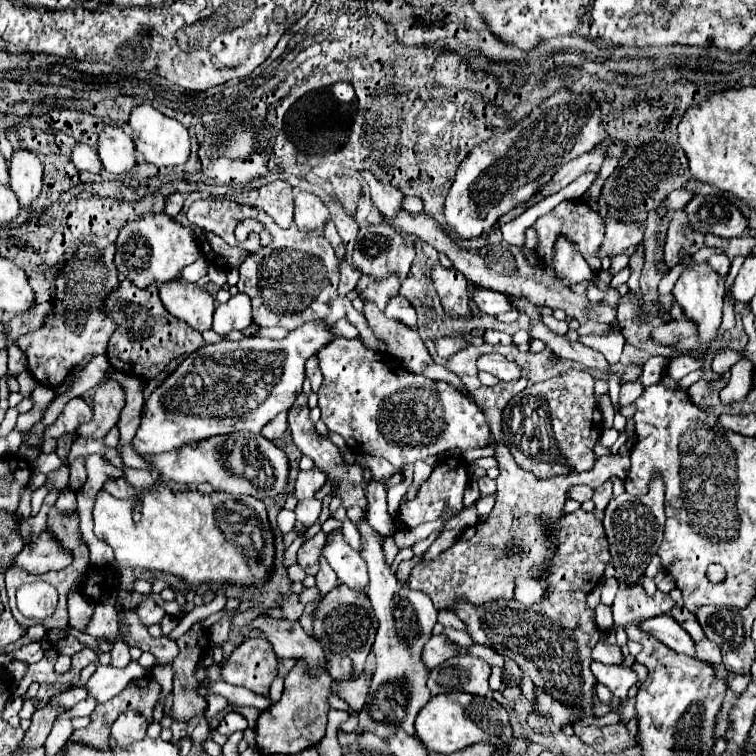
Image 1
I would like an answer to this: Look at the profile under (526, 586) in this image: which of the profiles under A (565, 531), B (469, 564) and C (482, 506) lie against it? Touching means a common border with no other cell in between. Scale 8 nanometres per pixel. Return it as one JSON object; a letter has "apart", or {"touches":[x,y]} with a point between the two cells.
{"A":{"touches":[536,601]},"B":{"touches":[522,576]},"C":"apart"}

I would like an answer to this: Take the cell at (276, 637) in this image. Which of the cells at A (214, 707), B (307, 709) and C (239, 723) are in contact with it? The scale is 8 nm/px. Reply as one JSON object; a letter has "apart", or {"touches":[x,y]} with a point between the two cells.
{"A":"apart","B":{"touches":[309,665]},"C":"apart"}

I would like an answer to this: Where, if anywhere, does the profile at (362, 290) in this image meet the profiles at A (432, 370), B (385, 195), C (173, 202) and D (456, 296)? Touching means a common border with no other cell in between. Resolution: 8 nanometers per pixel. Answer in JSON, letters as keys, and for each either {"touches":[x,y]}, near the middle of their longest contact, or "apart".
{"A":{"touches":[374,303]},"B":"apart","C":"apart","D":"apart"}

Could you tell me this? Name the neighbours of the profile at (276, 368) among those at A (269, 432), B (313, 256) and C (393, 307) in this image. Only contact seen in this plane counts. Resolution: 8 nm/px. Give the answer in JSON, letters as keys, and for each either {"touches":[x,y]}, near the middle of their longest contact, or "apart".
{"A":{"touches":[270,420]},"B":{"touches":[313,320]},"C":"apart"}

